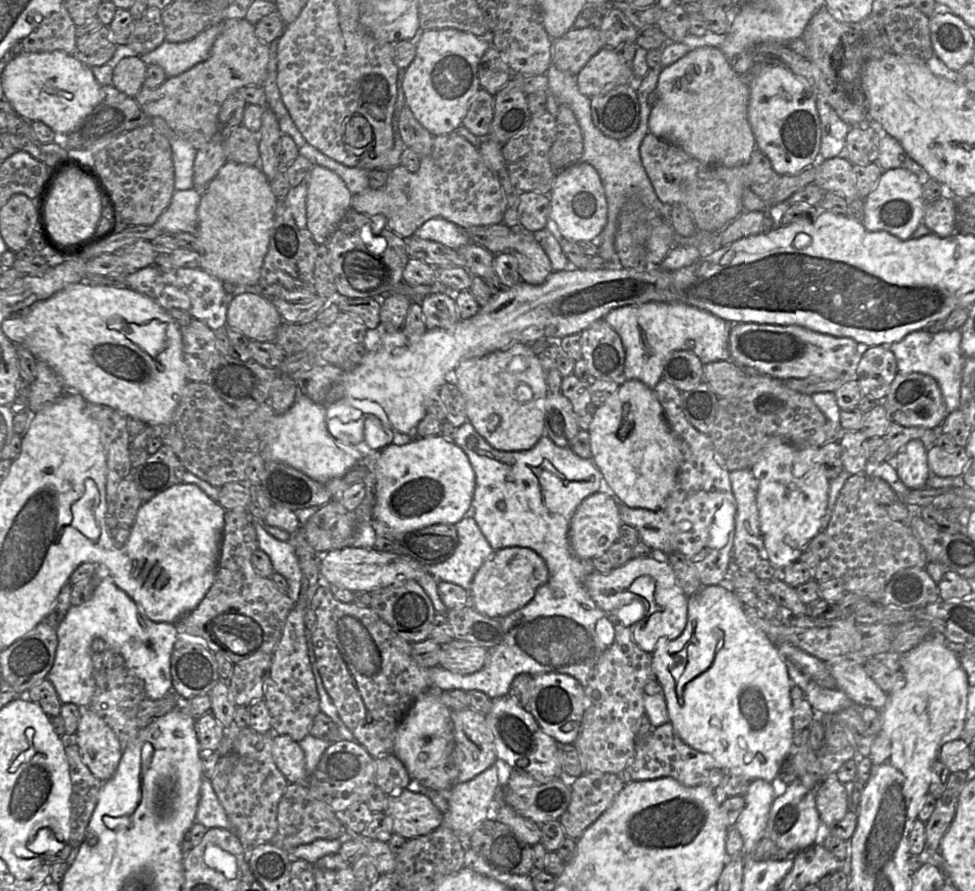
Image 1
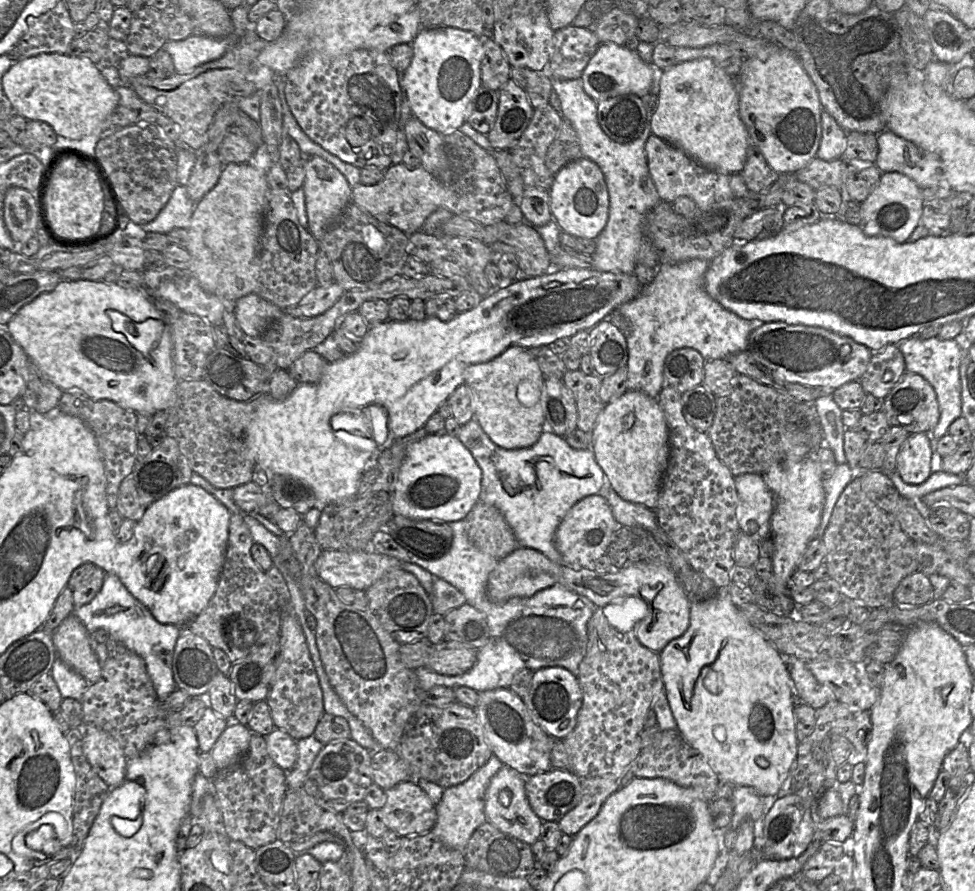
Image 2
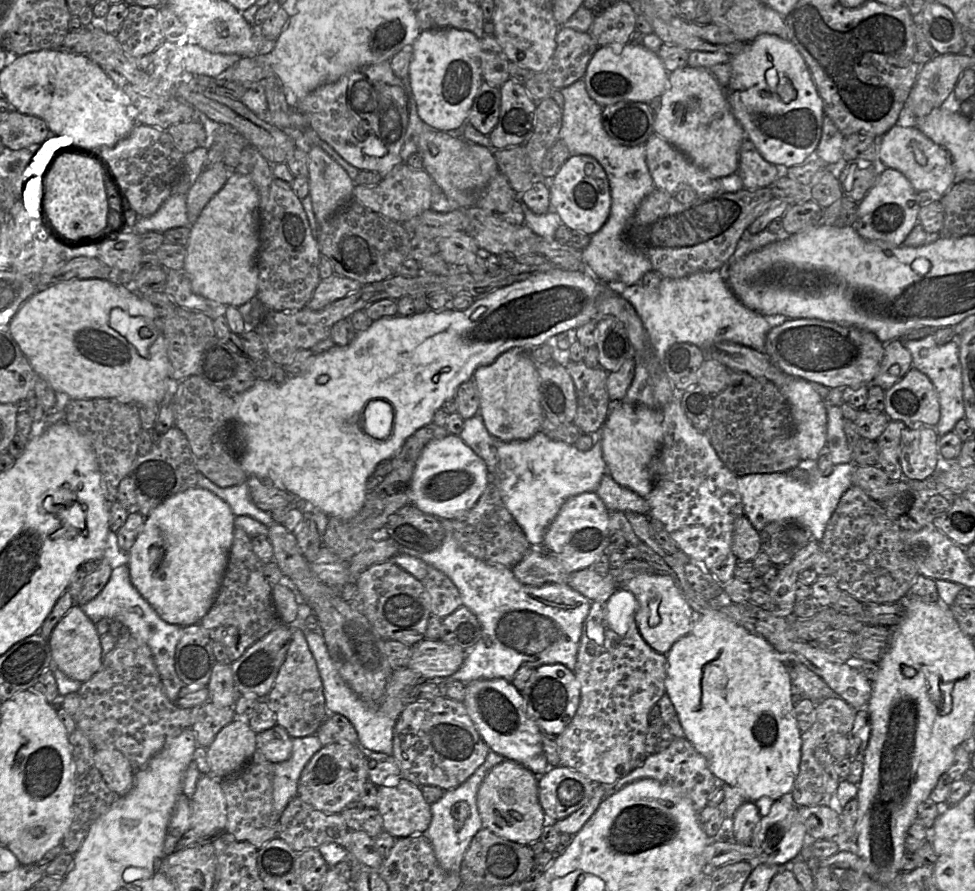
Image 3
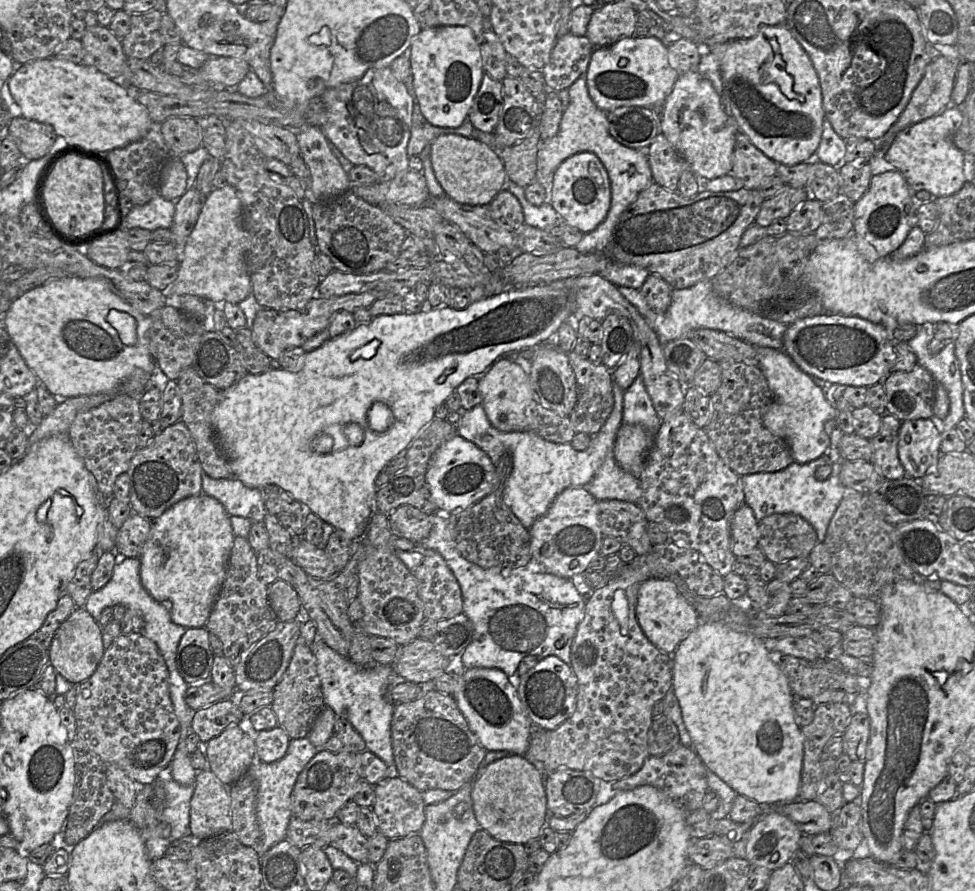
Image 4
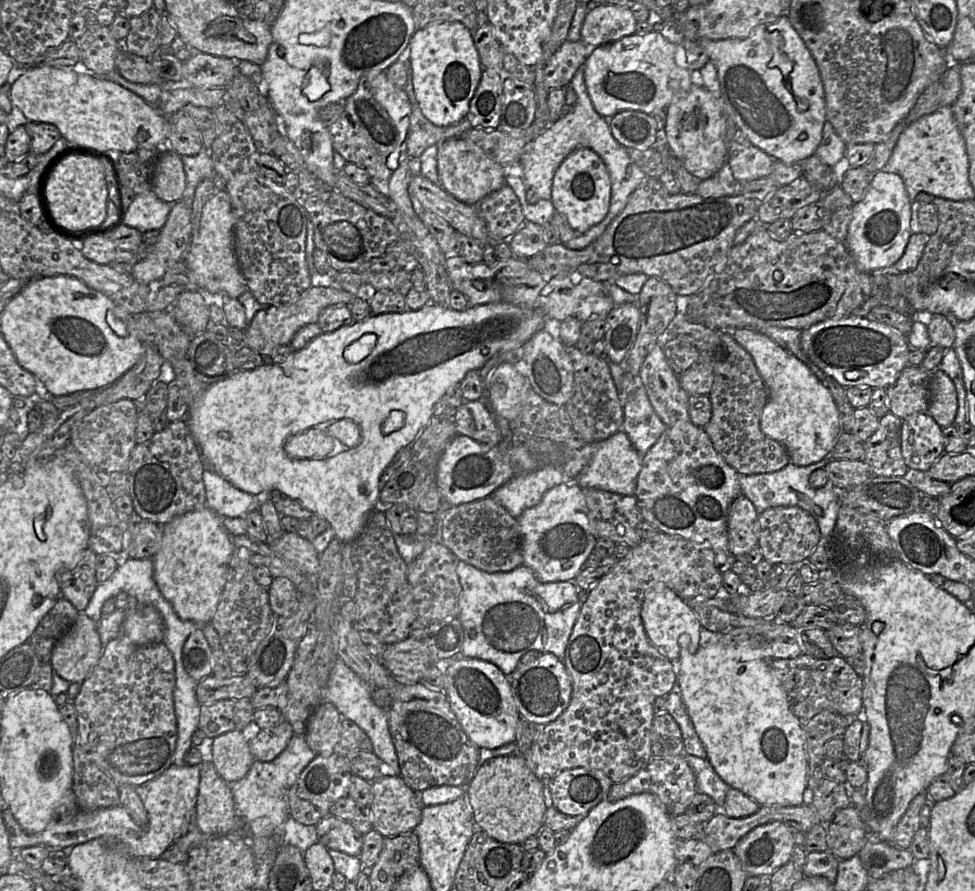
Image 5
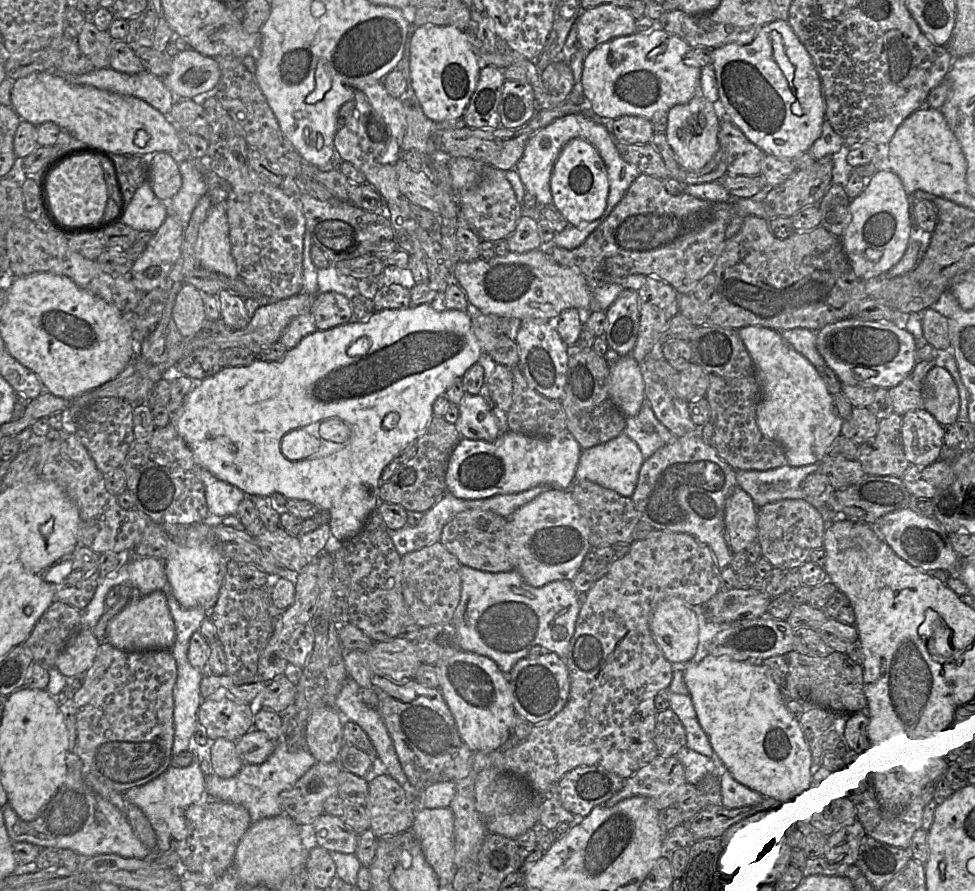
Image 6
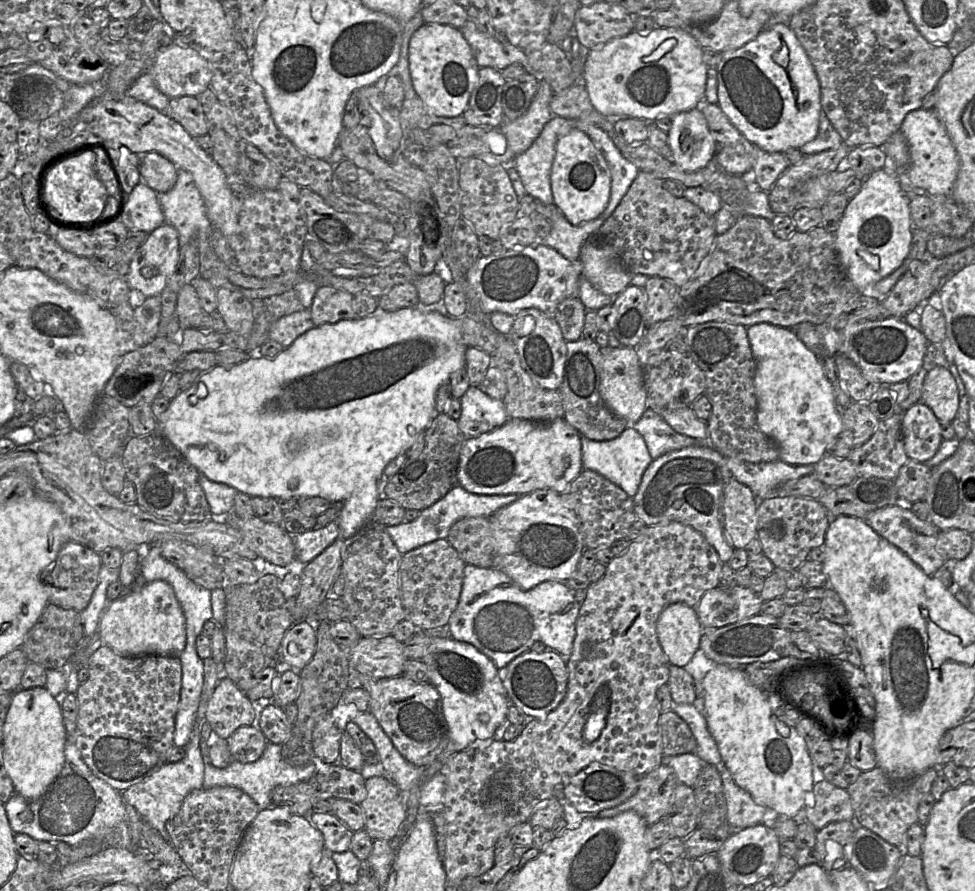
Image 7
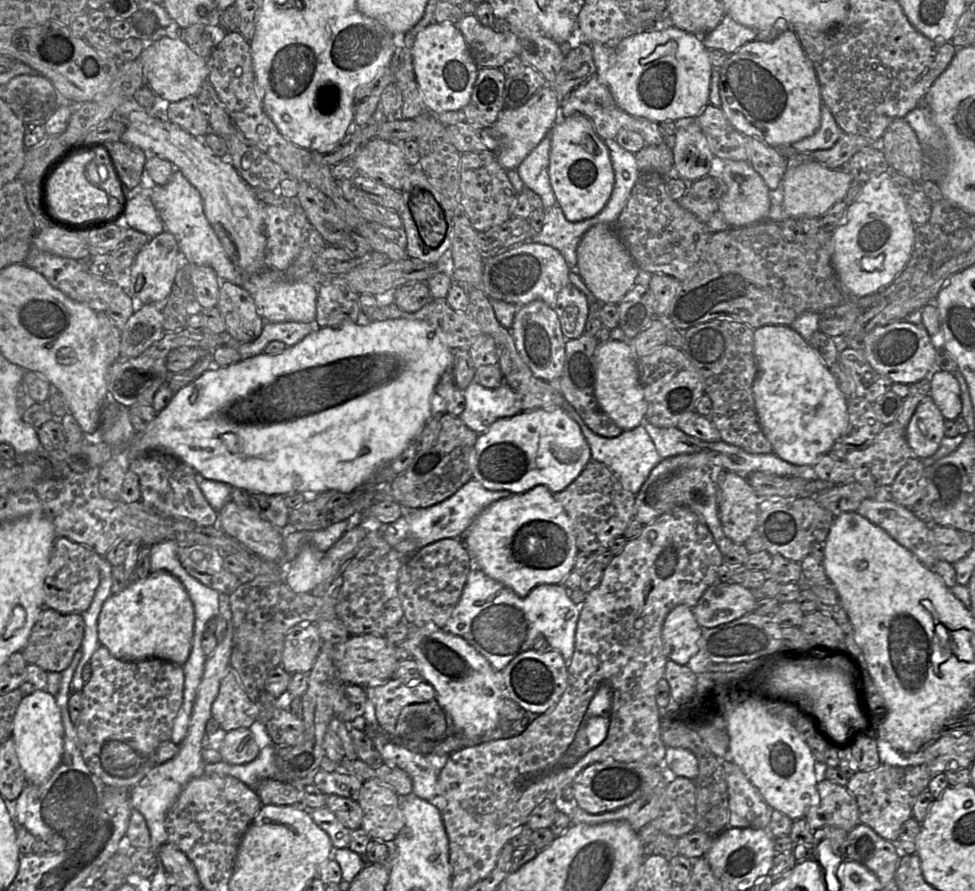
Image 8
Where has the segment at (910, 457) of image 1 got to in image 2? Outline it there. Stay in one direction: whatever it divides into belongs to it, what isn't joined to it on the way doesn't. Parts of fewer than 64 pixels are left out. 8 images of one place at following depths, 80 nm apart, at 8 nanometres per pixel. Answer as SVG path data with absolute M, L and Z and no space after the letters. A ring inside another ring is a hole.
M910 433L897 454L896 472L907 484L922 484L932 473L934 451L935 443L931 433Z

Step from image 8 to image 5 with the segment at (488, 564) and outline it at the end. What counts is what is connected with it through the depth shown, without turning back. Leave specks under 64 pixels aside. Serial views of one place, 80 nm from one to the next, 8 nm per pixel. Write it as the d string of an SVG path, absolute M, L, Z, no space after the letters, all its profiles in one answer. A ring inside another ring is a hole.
M576 482L553 487L544 494L539 504L526 509L517 520L521 534L522 566L528 567L541 583L573 581L583 569L598 540L591 530L583 488Z

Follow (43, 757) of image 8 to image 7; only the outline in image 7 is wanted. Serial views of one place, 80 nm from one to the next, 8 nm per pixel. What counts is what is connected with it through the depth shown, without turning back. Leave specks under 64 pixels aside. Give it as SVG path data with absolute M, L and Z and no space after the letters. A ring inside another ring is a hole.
M46 687L13 693L3 727L3 761L15 794L28 801L40 798L61 772L65 762L67 732L61 706Z

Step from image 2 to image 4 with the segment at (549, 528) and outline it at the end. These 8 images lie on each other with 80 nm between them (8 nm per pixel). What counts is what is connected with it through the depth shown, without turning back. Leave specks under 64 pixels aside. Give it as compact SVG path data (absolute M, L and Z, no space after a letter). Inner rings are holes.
M613 381L613 395L614 395L614 405L613 405L613 409L611 414L609 415L609 417L607 418L605 424L602 426L602 428L600 429L600 431L594 435L591 439L590 445L588 446L587 449L583 450L583 451L578 451L575 450L570 443L555 443L555 442L551 442L548 440L545 440L544 438L542 438L541 436L537 435L535 432L533 431L516 431L516 432L502 432L499 431L498 429L496 429L491 422L489 421L485 410L482 406L482 404L478 404L476 406L474 406L472 409L467 410L467 411L463 411L463 415L462 415L462 420L461 420L461 424L457 430L457 434L460 435L461 437L463 437L464 439L474 443L475 445L477 445L481 450L483 450L491 459L492 463L494 465L496 465L499 460L501 459L501 457L504 454L509 454L511 456L512 459L512 470L511 473L508 477L508 480L506 481L506 486L504 487L503 490L503 500L505 502L505 504L510 508L510 510L513 512L513 514L519 519L519 521L521 522L521 524L527 529L529 530L531 528L531 526L534 524L534 522L540 518L541 516L543 516L547 510L549 509L549 507L551 506L551 504L553 503L553 501L555 500L555 498L565 489L567 488L572 488L572 487L584 487L586 488L586 490L588 490L588 492L597 500L620 500L620 501L625 501L625 502L632 502L632 503L637 503L642 495L642 491L640 488L640 483L639 483L639 479L637 479L635 476L633 476L632 474L624 471L619 464L616 462L614 455L613 455L613 447L614 447L614 442L616 439L616 435L618 432L619 427L622 425L623 423L623 404L624 404L624 390L621 389L616 383L614 383Z

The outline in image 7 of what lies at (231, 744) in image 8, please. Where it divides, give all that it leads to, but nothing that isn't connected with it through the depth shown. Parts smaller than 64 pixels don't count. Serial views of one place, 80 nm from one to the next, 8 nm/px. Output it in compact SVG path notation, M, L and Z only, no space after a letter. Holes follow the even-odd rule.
M242 726L227 739L233 761L250 763L258 760L267 744L267 739L260 728Z

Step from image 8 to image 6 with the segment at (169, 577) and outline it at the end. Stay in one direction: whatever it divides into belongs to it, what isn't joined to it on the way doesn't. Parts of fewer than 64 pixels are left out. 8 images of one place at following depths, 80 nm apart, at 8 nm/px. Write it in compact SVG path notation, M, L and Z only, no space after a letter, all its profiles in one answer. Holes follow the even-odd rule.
M154 591L135 603L128 603L111 619L106 629L106 642L124 651L170 650L175 638L174 621L161 591Z

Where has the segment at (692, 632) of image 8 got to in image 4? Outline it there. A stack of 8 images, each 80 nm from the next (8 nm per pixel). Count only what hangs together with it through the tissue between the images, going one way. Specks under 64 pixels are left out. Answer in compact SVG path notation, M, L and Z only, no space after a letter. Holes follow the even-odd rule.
M649 579L640 585L636 617L647 639L669 655L700 624L698 613L681 595L674 582L663 579Z

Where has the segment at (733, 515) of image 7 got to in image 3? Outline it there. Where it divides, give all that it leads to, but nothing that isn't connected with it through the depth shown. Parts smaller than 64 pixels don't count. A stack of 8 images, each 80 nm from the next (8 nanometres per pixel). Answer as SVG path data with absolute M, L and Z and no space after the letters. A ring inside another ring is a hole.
M744 514L734 522L731 549L737 559L751 562L760 551L760 533Z

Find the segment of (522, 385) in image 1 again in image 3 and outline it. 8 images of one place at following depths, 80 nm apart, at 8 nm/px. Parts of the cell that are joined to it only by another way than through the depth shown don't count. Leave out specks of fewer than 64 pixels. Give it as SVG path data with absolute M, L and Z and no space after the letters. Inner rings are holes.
M509 349L494 362L478 367L472 379L479 391L479 414L488 432L502 441L526 440L540 431L544 411L541 406L539 376L535 363Z

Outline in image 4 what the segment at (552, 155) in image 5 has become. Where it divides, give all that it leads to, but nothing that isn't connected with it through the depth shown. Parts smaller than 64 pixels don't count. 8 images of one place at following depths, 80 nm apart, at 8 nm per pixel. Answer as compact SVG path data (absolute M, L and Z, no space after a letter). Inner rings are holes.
M585 75L579 77L568 88L568 93L569 105L563 112L557 134L547 141L539 140L535 181L546 190L547 201L550 202L554 173L563 161L580 152L591 152L598 157L609 177L611 205L604 221L593 231L584 234L575 249L580 253L599 253L603 252L612 240L621 215L636 200L639 193L650 186L654 180L645 150L625 147L609 134L608 112L599 109L590 98Z

